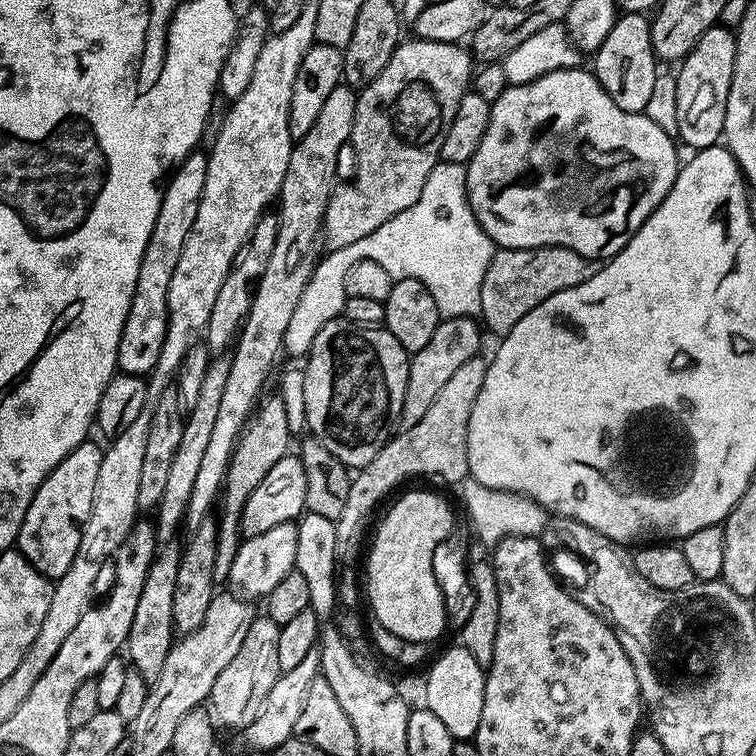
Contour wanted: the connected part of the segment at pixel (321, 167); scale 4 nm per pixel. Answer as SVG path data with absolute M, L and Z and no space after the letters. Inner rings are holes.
M343 82L334 86L314 126L310 126L310 134L293 143L290 162L286 166L286 178L282 178L278 197L278 242L274 242L274 254L270 254L266 274L262 274L256 293L252 295L252 305L231 353L230 375L226 378L216 425L203 454L194 481L194 491L190 493L190 502L186 502L183 527L188 528L189 533L196 532L198 526L209 519L217 505L228 473L228 463L232 461L232 451L236 449L236 441L240 439L244 425L252 419L252 413L258 407L258 401L265 391L263 388L268 380L268 371L275 366L276 359L282 356L286 326L290 326L294 306L298 306L298 298L302 298L302 290L306 290L306 282L310 282L312 271L316 269L316 244L318 248L322 240L324 215L337 179L335 176L336 167L340 164L340 151L352 139L357 95L357 89Z

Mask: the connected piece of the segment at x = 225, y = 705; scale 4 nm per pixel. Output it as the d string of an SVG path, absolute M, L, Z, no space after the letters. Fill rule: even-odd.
M260 614L252 619L250 630L246 630L246 638L242 638L238 654L234 654L234 658L226 665L226 670L222 670L222 674L218 674L214 681L210 712L217 725L225 724L228 728L243 730L264 711L270 690L281 674L278 666L279 633L280 625L274 623L267 614Z

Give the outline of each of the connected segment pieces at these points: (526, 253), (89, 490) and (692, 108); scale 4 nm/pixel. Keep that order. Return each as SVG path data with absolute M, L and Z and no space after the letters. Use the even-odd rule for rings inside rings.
M562 246L501 248L493 251L486 278L482 278L480 316L483 327L487 331L489 328L496 338L503 338L530 314L530 310L546 302L546 298L562 290L582 286L586 278L594 278L597 267L597 261L582 258L582 254L574 254L574 250L566 250Z
M89 438L74 450L70 450L68 457L40 483L26 510L26 518L22 518L20 532L16 536L15 547L18 551L43 576L47 576L53 582L59 580L62 574L66 574L66 570L70 570L70 562L74 562L74 554L78 554L78 542L82 542L84 523L90 518L90 506L94 506L94 482L98 482L98 469L102 466L104 457L104 448L96 445L94 440Z
M717 26L706 30L706 34L698 38L694 50L690 50L690 54L679 65L680 125L674 128L674 132L681 145L688 143L689 149L699 150L709 148L721 139L722 126L726 122L728 83L734 78L735 53L735 31Z

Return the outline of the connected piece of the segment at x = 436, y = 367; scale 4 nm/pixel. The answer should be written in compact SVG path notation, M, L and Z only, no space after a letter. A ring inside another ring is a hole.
M473 317L441 319L440 325L434 330L434 335L430 337L430 342L426 342L422 350L411 353L406 378L406 398L402 398L402 410L398 421L401 429L422 422L426 410L430 410L434 398L438 398L442 386L446 386L446 382L456 373L458 366L470 362L470 358L478 355L481 351L480 332L482 333L481 325Z

